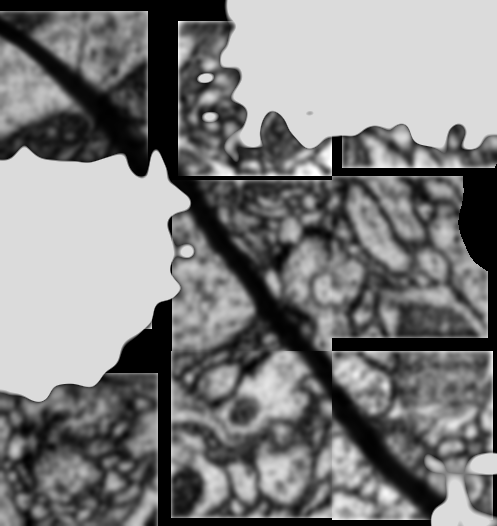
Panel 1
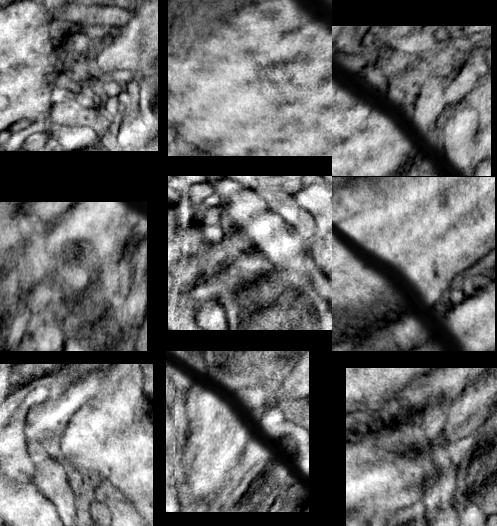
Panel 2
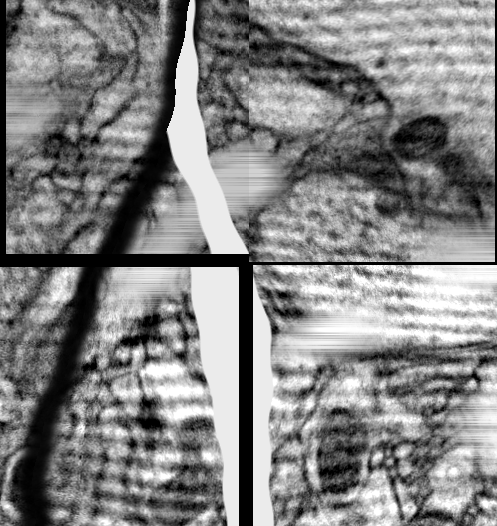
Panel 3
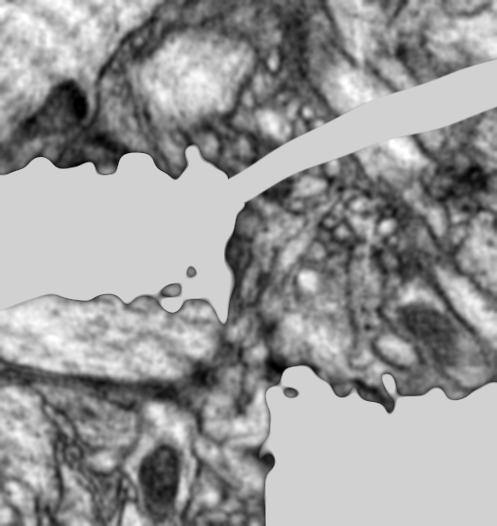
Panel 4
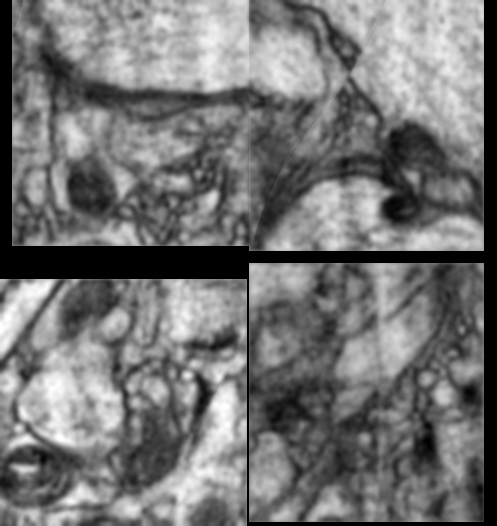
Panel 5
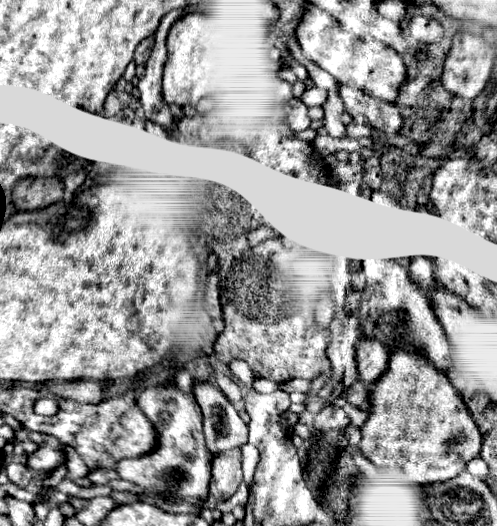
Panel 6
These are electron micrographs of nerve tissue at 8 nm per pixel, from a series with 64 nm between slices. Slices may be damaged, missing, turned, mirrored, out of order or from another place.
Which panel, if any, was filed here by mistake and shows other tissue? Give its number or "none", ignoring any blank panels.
none

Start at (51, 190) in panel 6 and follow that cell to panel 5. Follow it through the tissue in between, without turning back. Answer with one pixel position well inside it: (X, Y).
(457, 190)

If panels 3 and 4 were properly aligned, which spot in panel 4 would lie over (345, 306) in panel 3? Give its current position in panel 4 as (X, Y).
(178, 351)

